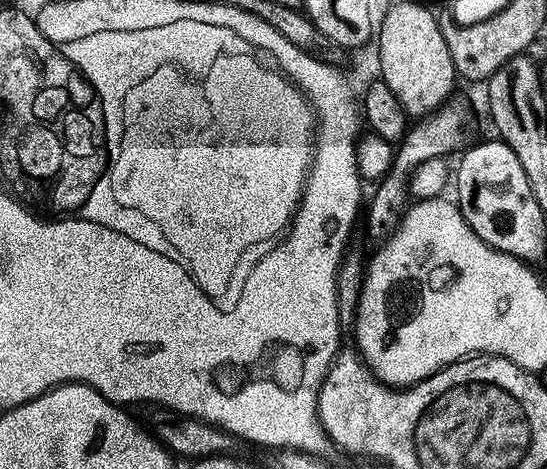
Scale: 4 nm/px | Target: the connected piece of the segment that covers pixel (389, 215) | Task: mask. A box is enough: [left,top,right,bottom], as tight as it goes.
[364,98,470,242]

